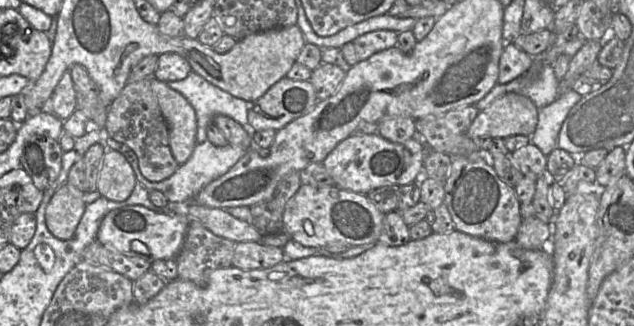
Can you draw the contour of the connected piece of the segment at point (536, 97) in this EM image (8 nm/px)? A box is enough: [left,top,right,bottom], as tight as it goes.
[474,65,559,111]

